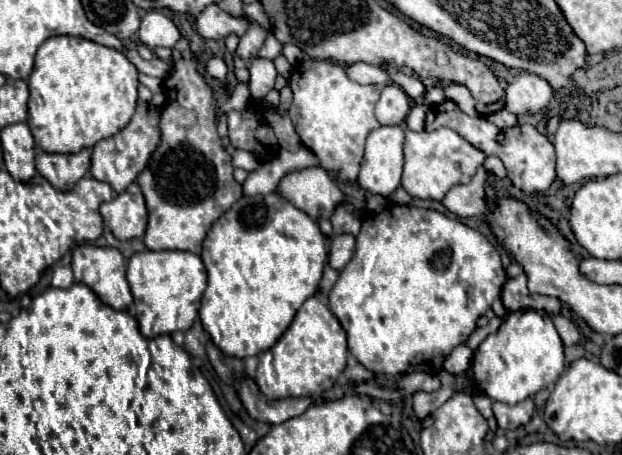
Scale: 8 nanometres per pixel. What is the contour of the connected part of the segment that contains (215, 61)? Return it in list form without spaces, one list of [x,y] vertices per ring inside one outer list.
[[[211,57],[209,61],[207,61],[207,73],[211,75],[211,77],[215,77],[215,79],[223,79],[223,77],[227,77],[227,63],[223,61],[223,59],[219,59],[219,57]]]

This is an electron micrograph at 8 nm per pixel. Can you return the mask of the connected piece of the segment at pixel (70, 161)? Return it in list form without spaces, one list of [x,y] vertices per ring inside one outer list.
[[[83,149],[73,155],[55,155],[41,151],[37,155],[37,171],[59,191],[69,191],[73,185],[89,173],[91,149]]]

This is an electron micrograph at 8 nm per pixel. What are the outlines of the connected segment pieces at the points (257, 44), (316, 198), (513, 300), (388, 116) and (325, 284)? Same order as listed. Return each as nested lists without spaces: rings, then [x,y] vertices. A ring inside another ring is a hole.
[[[253,23],[253,25],[247,29],[247,33],[241,37],[235,55],[241,57],[241,59],[257,57],[257,53],[259,53],[259,49],[261,49],[263,41],[265,41],[265,31],[263,31],[257,23]]]
[[[307,167],[301,171],[289,171],[281,183],[279,193],[289,203],[297,205],[309,217],[329,219],[335,205],[343,201],[343,193],[321,167]]]
[[[519,275],[509,279],[503,285],[503,293],[501,293],[503,305],[507,311],[519,311],[519,309],[537,309],[537,311],[545,311],[545,313],[559,313],[561,303],[559,299],[551,299],[551,297],[543,297],[543,295],[531,295],[527,291],[527,277]]]
[[[385,85],[381,99],[375,105],[375,115],[381,125],[401,125],[409,113],[409,99],[399,85]]]
[[[328,264],[326,265],[327,266],[324,268],[323,277],[319,285],[319,290],[323,295],[328,296],[338,278],[339,272],[328,266]]]

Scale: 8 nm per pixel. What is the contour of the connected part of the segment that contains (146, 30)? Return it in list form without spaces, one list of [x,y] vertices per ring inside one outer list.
[[[149,11],[143,19],[141,19],[141,27],[139,27],[139,39],[141,43],[153,47],[173,47],[179,41],[181,33],[177,29],[177,25],[163,13],[159,11]]]

